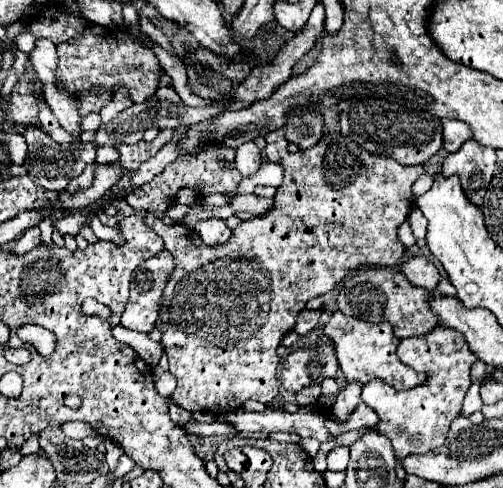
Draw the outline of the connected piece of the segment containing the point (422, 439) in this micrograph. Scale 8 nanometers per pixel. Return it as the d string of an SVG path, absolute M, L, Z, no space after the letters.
M434 327L428 335L402 339L398 345L398 357L418 373L426 373L424 383L412 389L396 391L382 379L372 379L362 389L362 401L378 413L380 425L376 429L392 441L394 453L402 461L408 455L428 453L444 443L448 427L460 415L462 399L472 385L470 369L478 357L470 351L458 331L444 327Z

